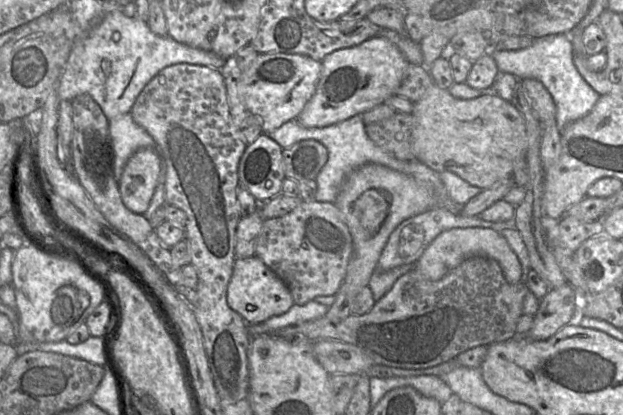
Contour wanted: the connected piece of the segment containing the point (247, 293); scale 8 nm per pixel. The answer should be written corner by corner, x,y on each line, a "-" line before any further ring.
257,256
235,259
227,303
247,324
264,323
271,317
285,314
295,304
286,284

